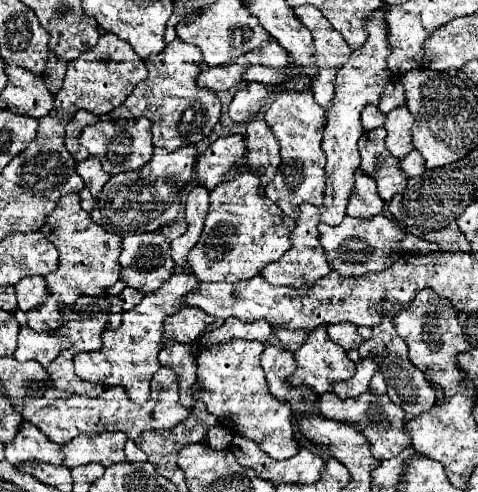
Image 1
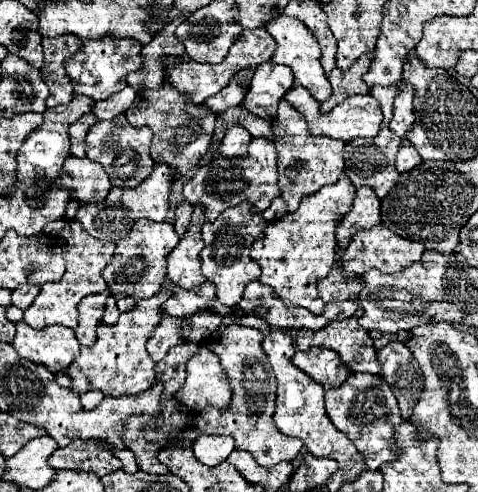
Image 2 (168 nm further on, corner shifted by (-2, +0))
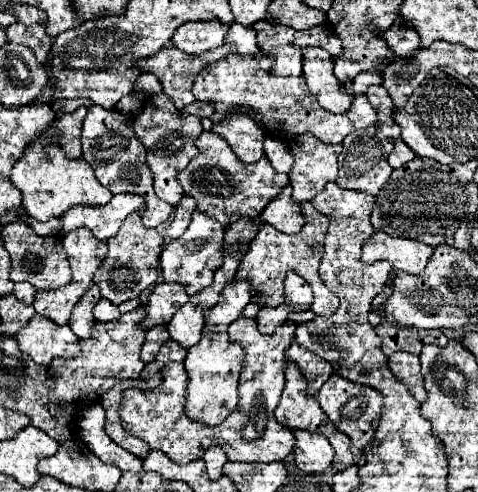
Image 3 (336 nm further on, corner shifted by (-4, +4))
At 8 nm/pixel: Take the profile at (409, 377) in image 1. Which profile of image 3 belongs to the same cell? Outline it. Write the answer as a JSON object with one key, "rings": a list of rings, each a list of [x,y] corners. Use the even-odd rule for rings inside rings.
{"rings":[[[397,351],[389,357],[389,369],[393,371],[395,377],[399,377],[405,383],[407,391],[419,403],[423,403],[427,393],[423,389],[423,375],[421,375],[419,355],[413,355],[413,353],[407,353],[407,351]]]}

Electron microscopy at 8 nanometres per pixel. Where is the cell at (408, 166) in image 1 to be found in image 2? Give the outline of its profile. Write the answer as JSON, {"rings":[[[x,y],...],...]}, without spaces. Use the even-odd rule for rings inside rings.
{"rings":[[[405,143],[405,145],[399,149],[399,153],[397,153],[395,169],[397,169],[399,173],[405,173],[405,171],[411,171],[411,169],[413,169],[415,165],[419,165],[419,163],[421,163],[421,157],[419,157],[417,149],[415,149],[413,145]]]}

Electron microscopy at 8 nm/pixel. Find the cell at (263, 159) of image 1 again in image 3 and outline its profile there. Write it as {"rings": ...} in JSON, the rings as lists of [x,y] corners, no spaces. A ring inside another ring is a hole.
{"rings":[[[203,131],[197,139],[197,147],[199,155],[187,165],[187,169],[179,173],[177,179],[181,181],[185,195],[195,199],[197,211],[213,217],[223,227],[243,217],[259,217],[261,209],[265,209],[265,205],[289,183],[287,175],[275,171],[267,157],[251,165],[239,161],[227,141],[213,131]]]}

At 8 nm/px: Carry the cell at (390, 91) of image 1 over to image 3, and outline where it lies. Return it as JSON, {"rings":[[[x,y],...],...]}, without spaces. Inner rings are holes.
{"rings":[[[373,85],[367,91],[367,97],[373,105],[373,109],[377,109],[379,121],[377,125],[371,125],[365,135],[349,135],[343,141],[343,153],[341,153],[341,165],[339,165],[339,177],[337,177],[337,185],[343,189],[355,189],[355,191],[365,191],[369,195],[377,195],[379,189],[387,183],[393,167],[389,165],[387,157],[389,151],[393,151],[395,141],[401,135],[401,129],[397,127],[395,119],[393,119],[393,101],[389,97],[389,93],[383,89],[383,85]]]}

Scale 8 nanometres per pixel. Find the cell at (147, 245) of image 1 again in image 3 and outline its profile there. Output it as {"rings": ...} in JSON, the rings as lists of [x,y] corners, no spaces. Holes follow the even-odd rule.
{"rings":[[[131,213],[115,237],[107,239],[109,251],[101,267],[97,269],[93,281],[101,289],[101,297],[111,303],[123,303],[129,299],[137,299],[145,289],[151,289],[159,277],[159,255],[163,251],[163,237],[157,229],[149,229],[141,223],[139,213]]]}

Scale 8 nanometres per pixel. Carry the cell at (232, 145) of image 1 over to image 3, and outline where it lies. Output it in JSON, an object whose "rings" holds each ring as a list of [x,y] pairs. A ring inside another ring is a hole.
{"rings":[[[237,115],[227,121],[215,123],[213,131],[225,137],[229,147],[245,163],[259,161],[263,157],[263,131],[247,115]]]}

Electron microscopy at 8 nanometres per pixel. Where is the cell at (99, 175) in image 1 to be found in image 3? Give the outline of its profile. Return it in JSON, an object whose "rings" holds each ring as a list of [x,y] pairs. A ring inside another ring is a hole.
{"rings":[[[41,141],[31,143],[27,153],[17,161],[11,171],[11,181],[23,193],[23,209],[37,221],[59,217],[73,205],[105,205],[113,197],[113,193],[97,181],[95,171],[85,159],[67,159],[59,145],[45,147]]]}

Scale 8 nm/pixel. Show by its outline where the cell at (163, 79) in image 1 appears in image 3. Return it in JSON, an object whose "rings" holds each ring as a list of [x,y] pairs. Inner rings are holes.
{"rings":[[[157,93],[157,95],[151,95],[145,99],[143,109],[133,119],[133,129],[135,129],[137,137],[141,139],[141,143],[147,147],[147,153],[149,153],[147,163],[153,171],[153,179],[155,179],[153,187],[155,187],[157,197],[171,205],[177,205],[179,199],[183,197],[183,189],[181,189],[181,183],[177,181],[177,175],[199,153],[195,141],[203,133],[201,117],[195,117],[195,115],[183,117],[165,93]]]}

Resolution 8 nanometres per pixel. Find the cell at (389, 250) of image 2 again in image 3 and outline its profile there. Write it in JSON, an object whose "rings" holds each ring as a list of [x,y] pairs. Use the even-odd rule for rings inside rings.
{"rings":[[[381,231],[381,233],[373,233],[363,243],[361,261],[367,265],[373,265],[377,261],[389,261],[393,269],[417,275],[425,269],[425,263],[431,257],[431,253],[433,253],[433,247],[421,241],[391,237]]]}

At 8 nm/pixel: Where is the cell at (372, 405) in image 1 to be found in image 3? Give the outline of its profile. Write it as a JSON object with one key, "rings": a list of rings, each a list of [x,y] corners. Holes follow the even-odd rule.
{"rings":[[[331,375],[317,393],[317,401],[333,425],[351,437],[353,443],[353,457],[357,465],[365,465],[365,447],[373,445],[375,431],[379,427],[381,411],[383,411],[383,395],[369,385],[353,383],[341,375]]]}

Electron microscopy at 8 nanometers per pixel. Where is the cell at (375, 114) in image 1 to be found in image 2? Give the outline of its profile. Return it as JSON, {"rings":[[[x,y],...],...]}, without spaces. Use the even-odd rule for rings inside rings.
{"rings":[[[295,85],[291,89],[285,91],[285,97],[289,101],[291,107],[295,107],[307,121],[311,135],[315,137],[331,137],[331,139],[341,139],[341,141],[351,141],[353,137],[375,137],[381,129],[381,109],[379,103],[371,97],[371,95],[355,95],[355,97],[347,97],[347,101],[339,103],[333,111],[329,113],[321,113],[319,103],[311,97],[311,93],[307,89],[303,89],[301,85]]]}

